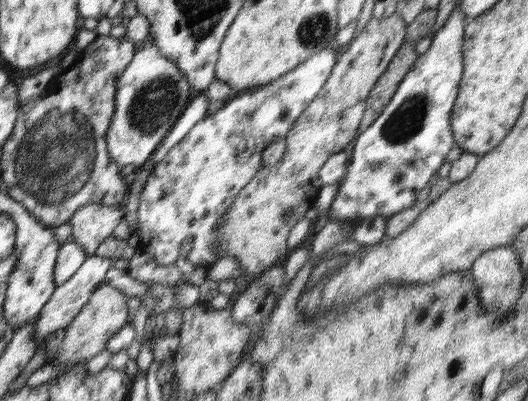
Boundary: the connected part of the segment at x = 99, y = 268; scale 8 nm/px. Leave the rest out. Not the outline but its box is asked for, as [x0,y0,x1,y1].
[33,254,114,346]

